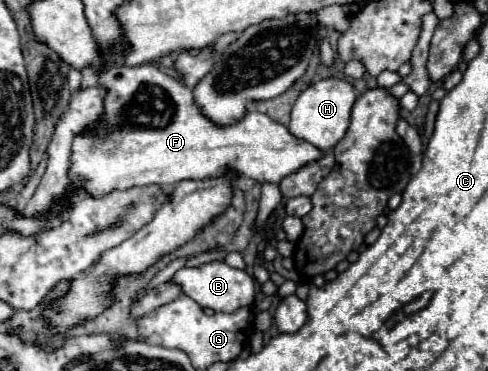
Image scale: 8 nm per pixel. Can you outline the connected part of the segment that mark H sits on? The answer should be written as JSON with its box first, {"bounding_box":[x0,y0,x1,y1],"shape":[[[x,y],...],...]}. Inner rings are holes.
{"bounding_box":[288,78,356,150],"shape":[[[326,78],[326,80],[314,82],[298,96],[298,100],[292,108],[292,120],[288,124],[288,130],[294,136],[314,144],[320,150],[332,150],[336,146],[336,142],[348,130],[350,110],[354,106],[354,102],[356,102],[356,92],[350,82],[340,80],[340,78]]]}

